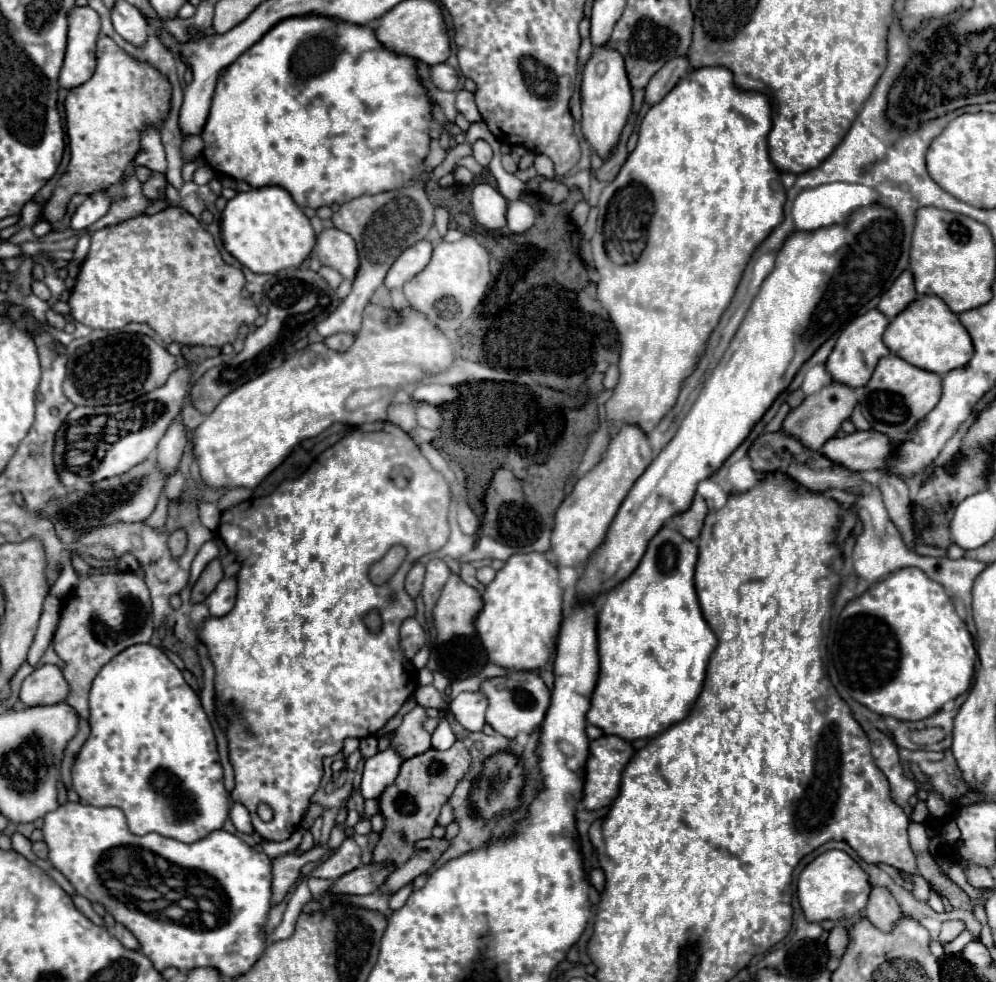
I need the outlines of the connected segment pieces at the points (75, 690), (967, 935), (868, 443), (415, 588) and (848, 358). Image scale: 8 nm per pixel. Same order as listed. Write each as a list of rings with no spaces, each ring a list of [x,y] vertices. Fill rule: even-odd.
[[[115,572],[115,574],[77,574],[79,582],[69,594],[69,598],[63,604],[61,610],[61,622],[59,628],[53,636],[53,648],[61,660],[65,660],[63,676],[69,684],[69,696],[65,702],[77,710],[81,718],[89,718],[89,690],[93,678],[99,674],[99,670],[119,652],[133,644],[145,644],[151,640],[153,634],[153,610],[151,610],[151,600],[149,600],[149,590],[147,584],[141,576],[135,572]]]
[[[965,930],[961,936],[957,936],[951,944],[945,946],[945,952],[947,952],[947,954],[951,954],[951,952],[961,952],[961,950],[963,950],[971,940],[975,940],[975,938],[977,938],[975,934],[971,934],[969,930]]]
[[[867,430],[853,432],[843,438],[829,438],[821,448],[821,454],[847,470],[863,472],[883,468],[891,458],[891,446],[885,434]]]
[[[415,562],[413,568],[407,574],[405,580],[405,590],[409,592],[411,598],[415,598],[421,592],[421,584],[423,584],[423,576],[425,576],[425,566],[421,562]]]
[[[869,310],[863,316],[855,318],[839,334],[837,344],[825,362],[825,368],[827,368],[829,376],[833,378],[833,382],[845,384],[849,388],[861,388],[861,386],[865,386],[865,382],[869,382],[869,374],[873,374],[873,366],[877,366],[879,358],[889,356],[889,348],[881,340],[887,324],[889,324],[889,320],[879,310]]]

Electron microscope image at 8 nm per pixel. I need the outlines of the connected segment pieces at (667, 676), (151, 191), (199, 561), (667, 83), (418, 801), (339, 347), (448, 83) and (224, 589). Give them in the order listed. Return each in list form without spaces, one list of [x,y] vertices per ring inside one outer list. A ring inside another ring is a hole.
[[[663,526],[649,542],[637,570],[619,586],[609,590],[597,608],[597,654],[599,678],[591,696],[587,722],[601,728],[603,734],[619,736],[627,742],[657,736],[673,722],[681,722],[689,706],[701,692],[705,670],[717,638],[701,614],[695,592],[693,572],[697,564],[697,546],[681,538],[673,526]]]
[[[153,172],[143,184],[143,194],[151,200],[165,200],[165,186],[167,186],[165,176],[159,172]]]
[[[209,540],[209,542],[205,542],[205,544],[201,546],[201,550],[197,552],[197,556],[195,556],[195,560],[193,560],[193,566],[191,566],[191,584],[199,578],[199,574],[203,572],[203,568],[205,568],[211,560],[215,560],[215,558],[219,558],[219,548],[213,544],[213,540]]]
[[[673,58],[669,60],[647,84],[645,88],[645,102],[649,106],[655,106],[657,102],[661,102],[665,98],[665,94],[669,90],[673,90],[673,86],[687,74],[689,62],[687,58]]]
[[[457,740],[449,750],[441,752],[429,748],[427,752],[405,760],[395,782],[389,784],[379,796],[379,812],[385,818],[385,826],[381,832],[381,840],[373,850],[373,862],[389,866],[405,864],[413,854],[413,842],[431,836],[441,806],[447,802],[455,784],[463,778],[469,766],[471,758],[461,740]],[[401,836],[405,836],[405,842],[401,840]]]
[[[335,334],[335,336],[329,336],[329,338],[325,340],[325,344],[327,344],[331,350],[345,352],[345,350],[349,350],[349,346],[353,344],[353,336],[351,336],[351,334]]]
[[[449,64],[431,66],[431,82],[439,90],[457,90],[457,72]]]
[[[235,576],[223,578],[205,600],[211,616],[225,616],[235,606],[235,596],[237,596],[237,578]]]

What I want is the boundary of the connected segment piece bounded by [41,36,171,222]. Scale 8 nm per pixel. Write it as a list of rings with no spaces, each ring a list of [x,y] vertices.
[[[107,36],[97,40],[95,56],[93,76],[85,84],[71,88],[65,98],[71,160],[51,198],[45,202],[41,218],[47,222],[57,222],[65,216],[67,200],[73,194],[93,194],[95,190],[115,184],[139,150],[141,130],[149,124],[161,128],[161,118],[169,112],[171,86],[153,66],[129,58],[129,54]]]

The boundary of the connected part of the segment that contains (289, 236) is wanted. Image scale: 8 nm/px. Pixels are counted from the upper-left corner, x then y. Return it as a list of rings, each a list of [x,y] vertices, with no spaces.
[[[281,186],[253,188],[231,198],[223,210],[221,238],[225,250],[255,274],[277,274],[283,268],[295,268],[315,246],[309,218]]]

